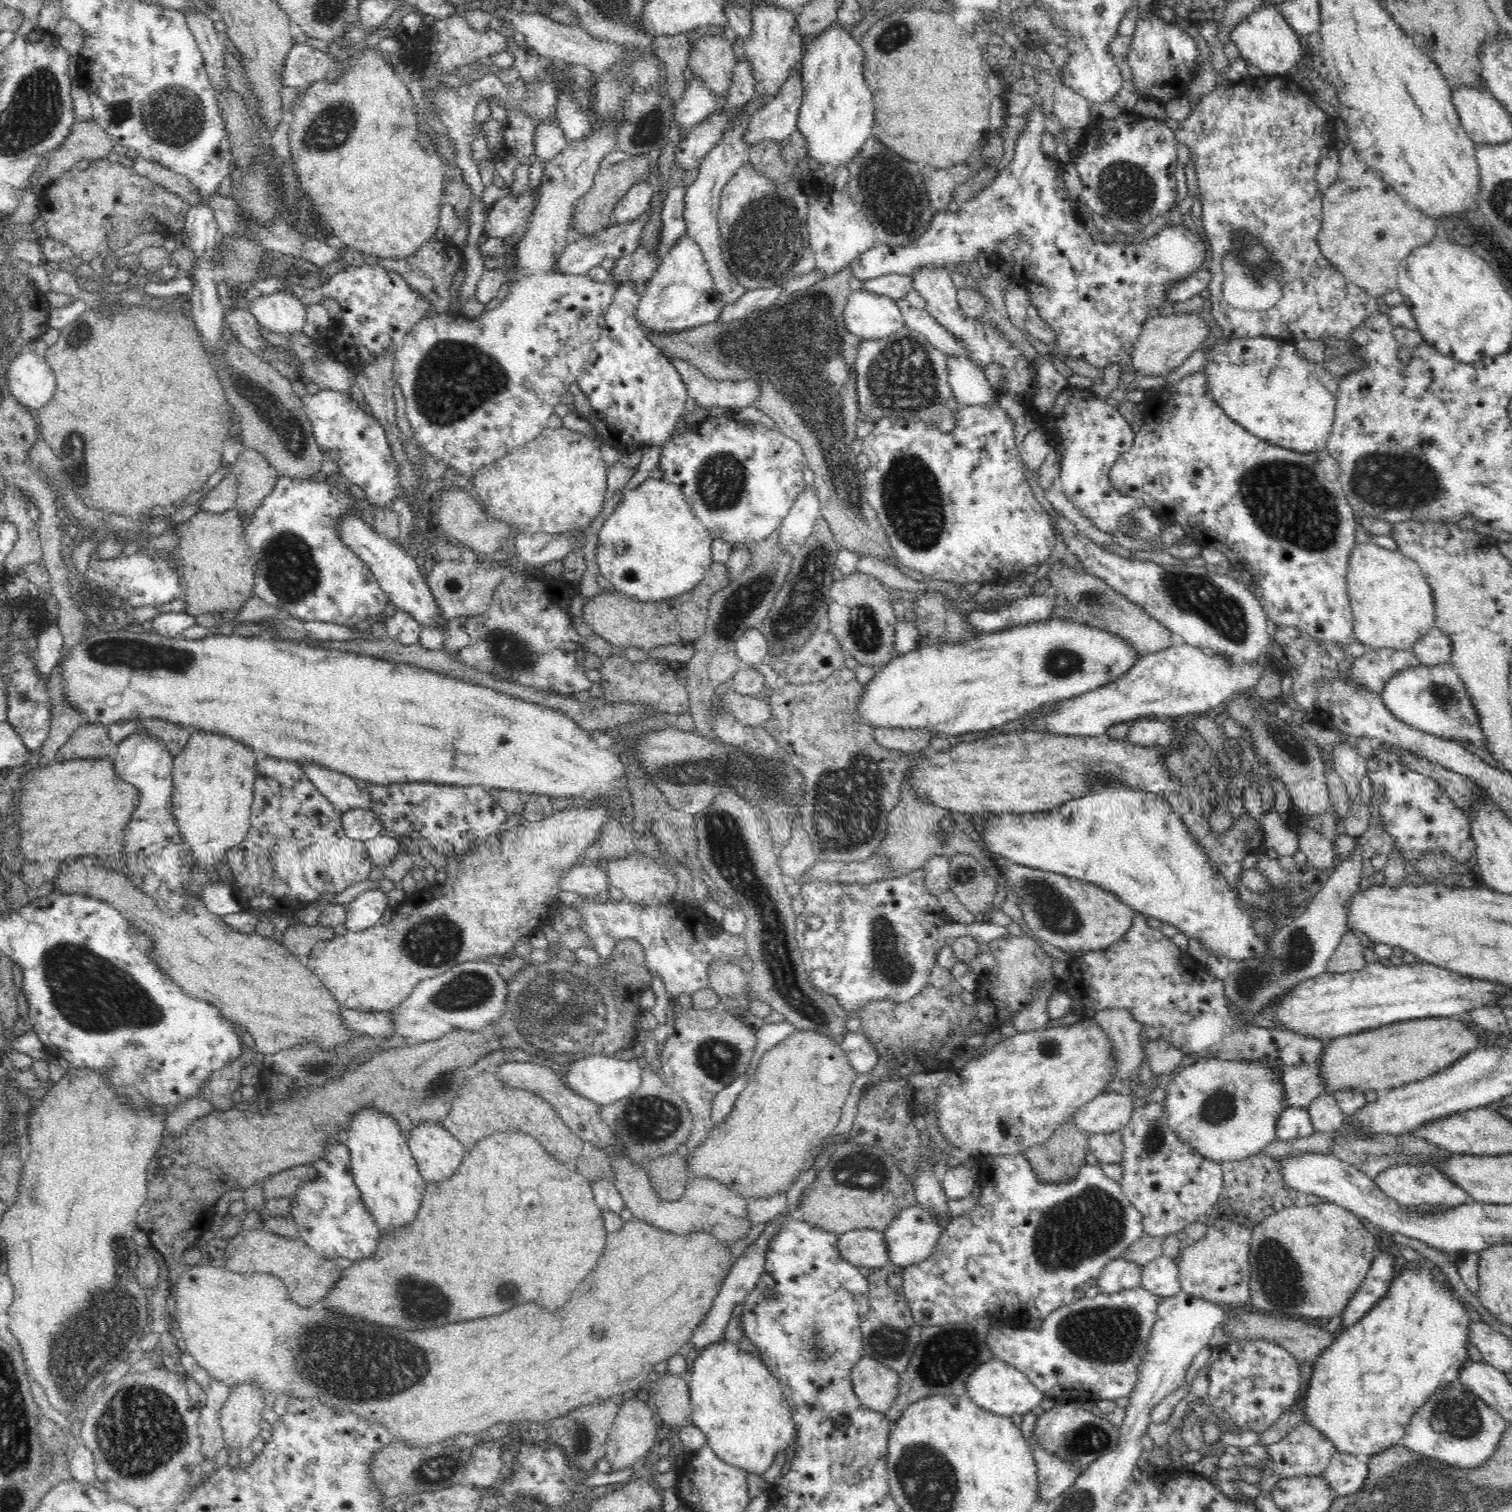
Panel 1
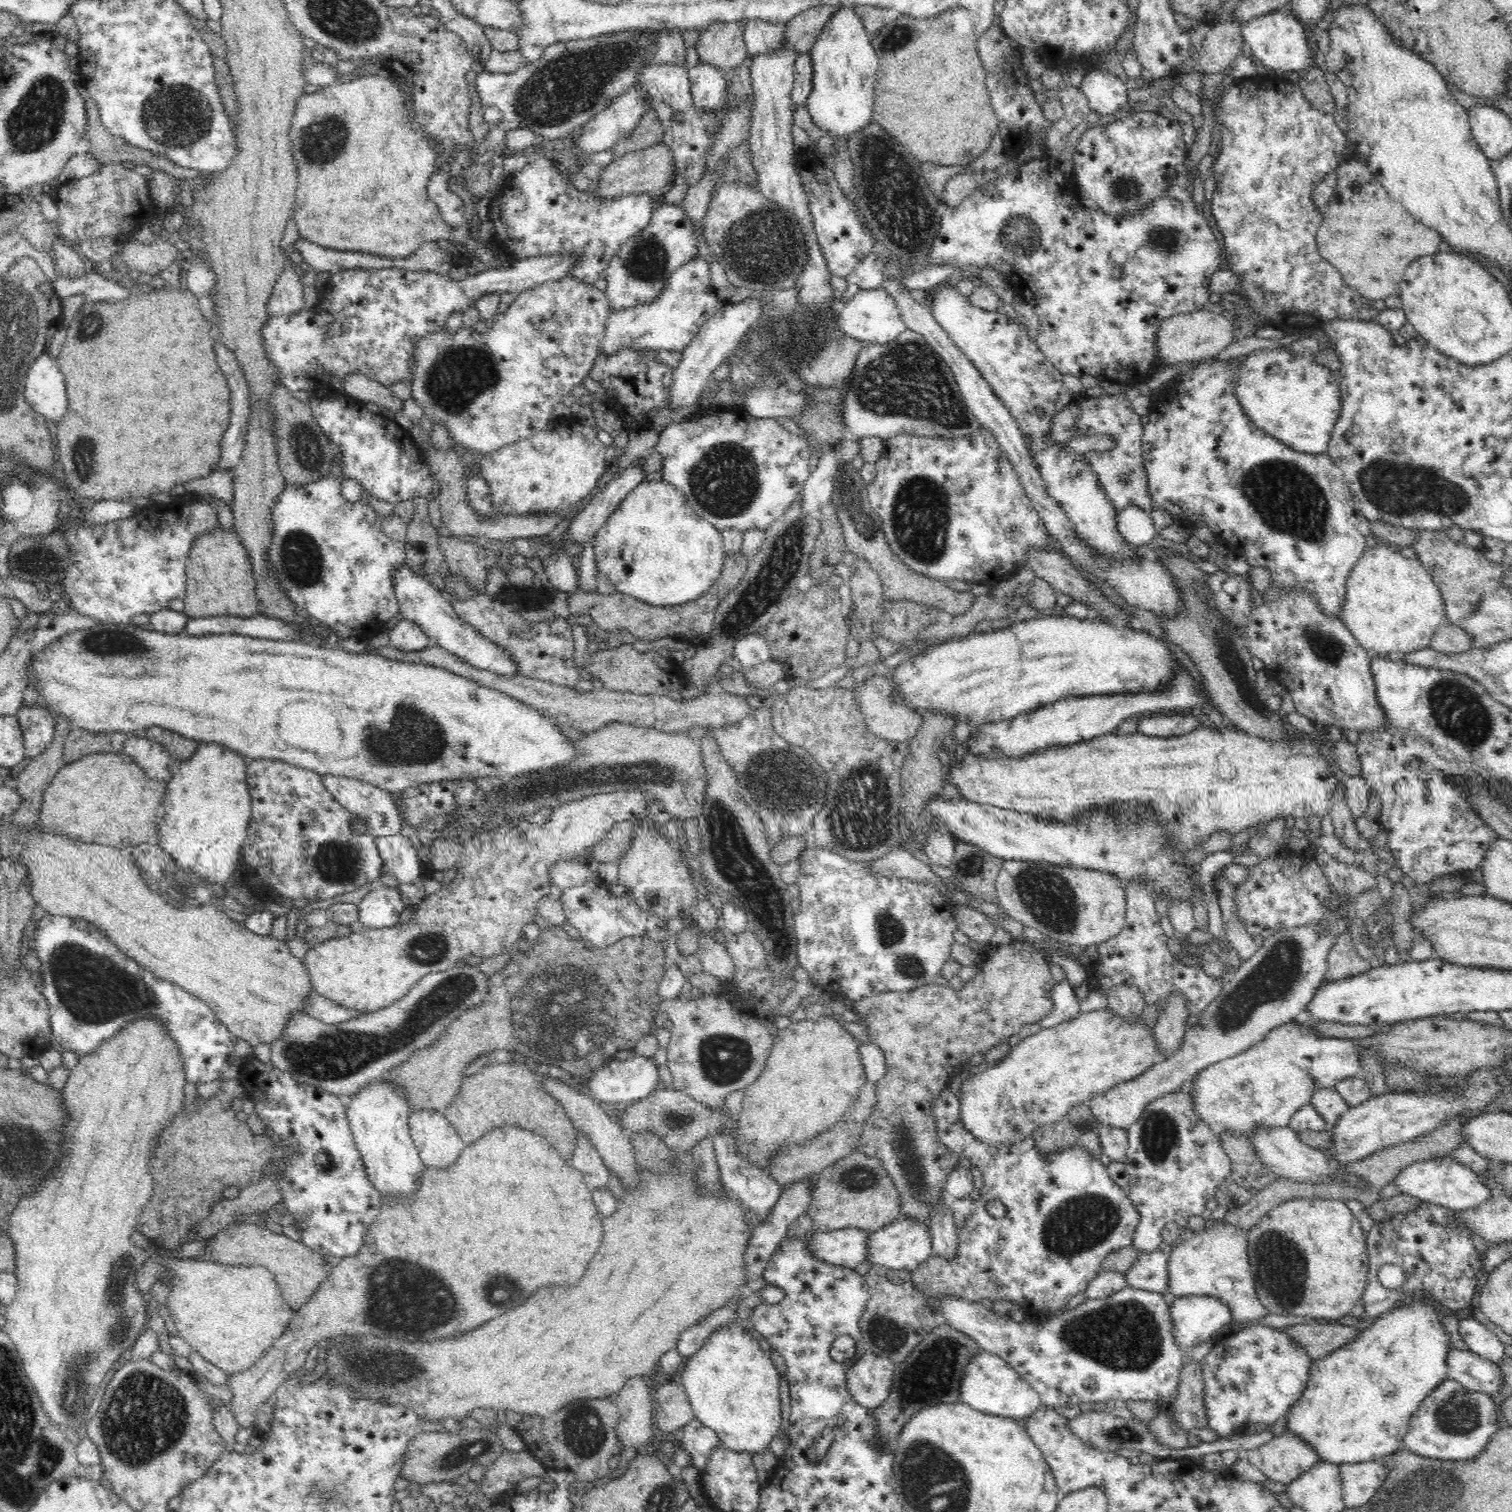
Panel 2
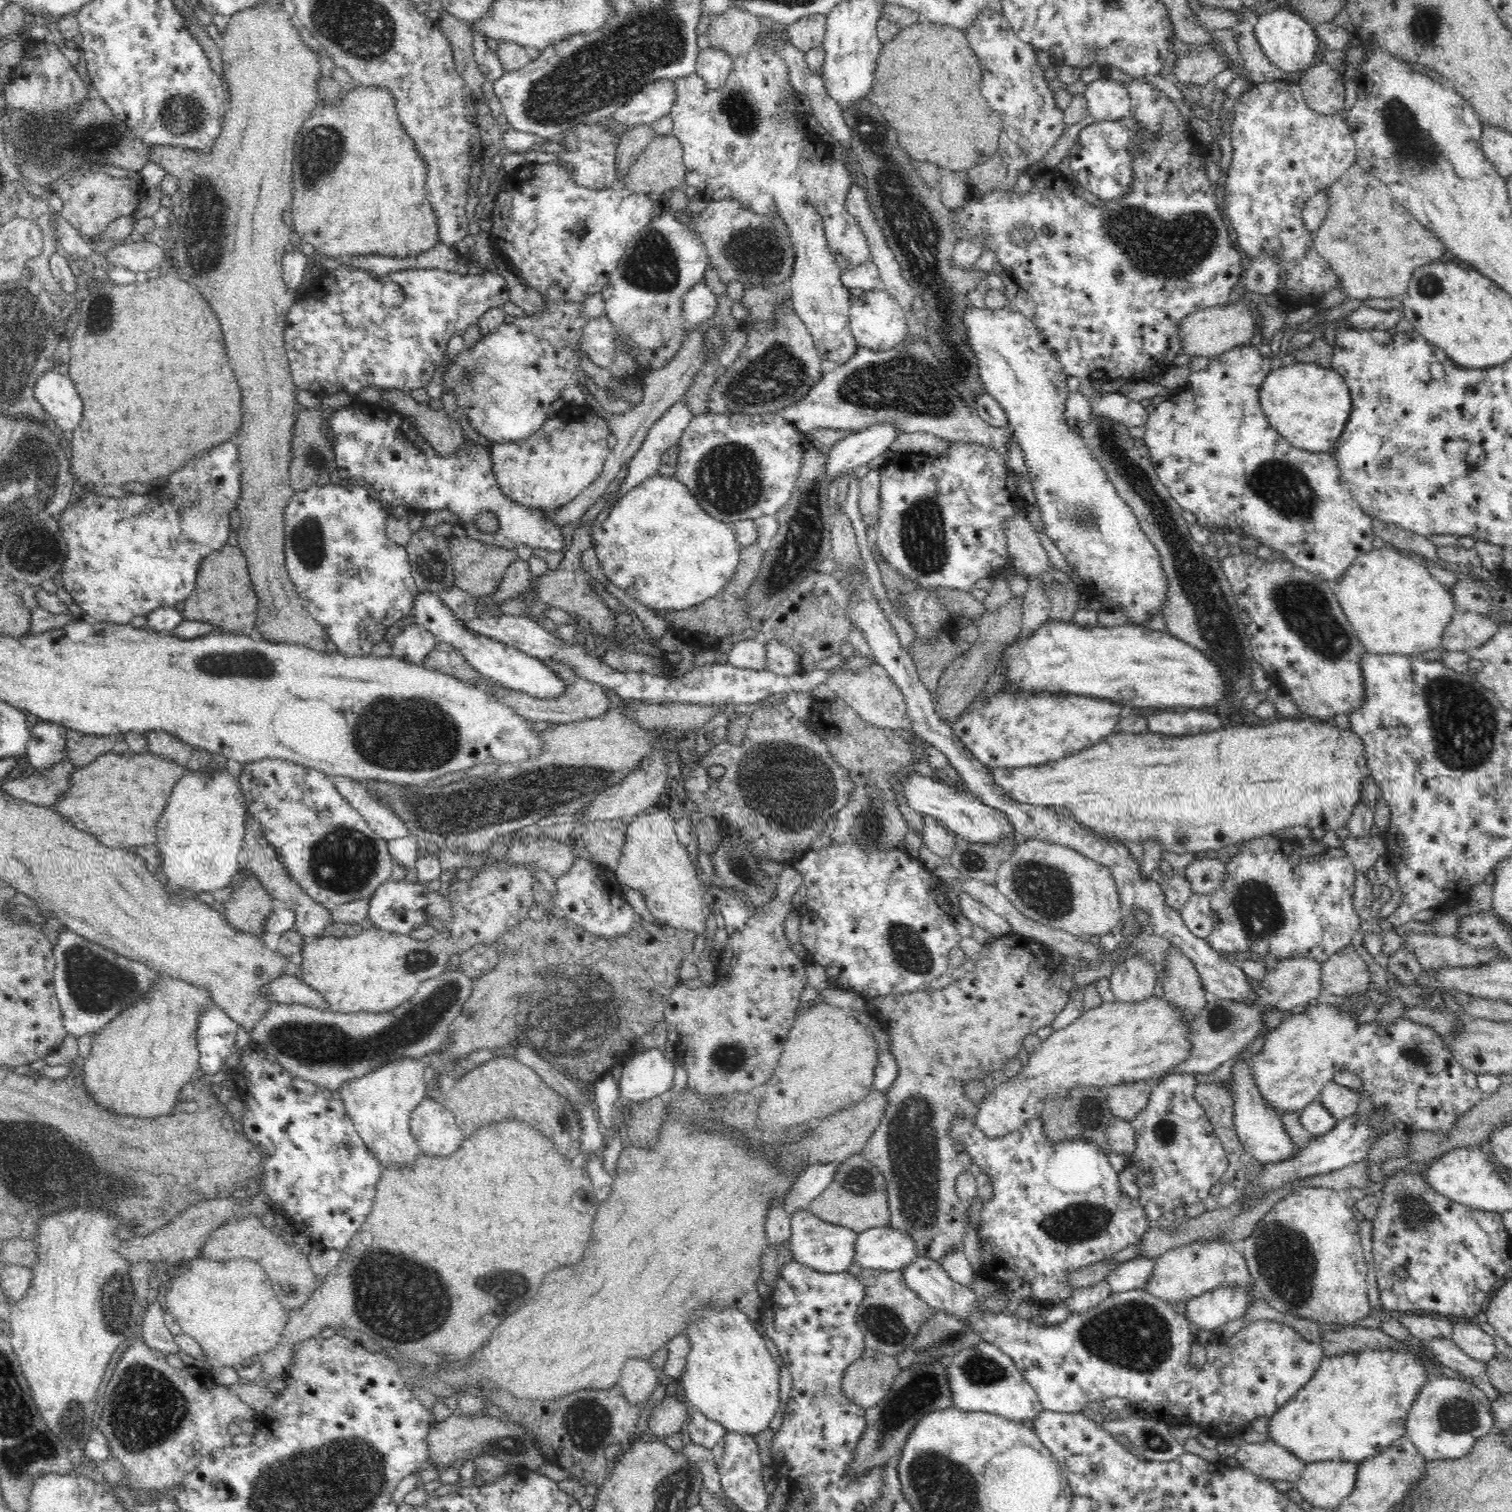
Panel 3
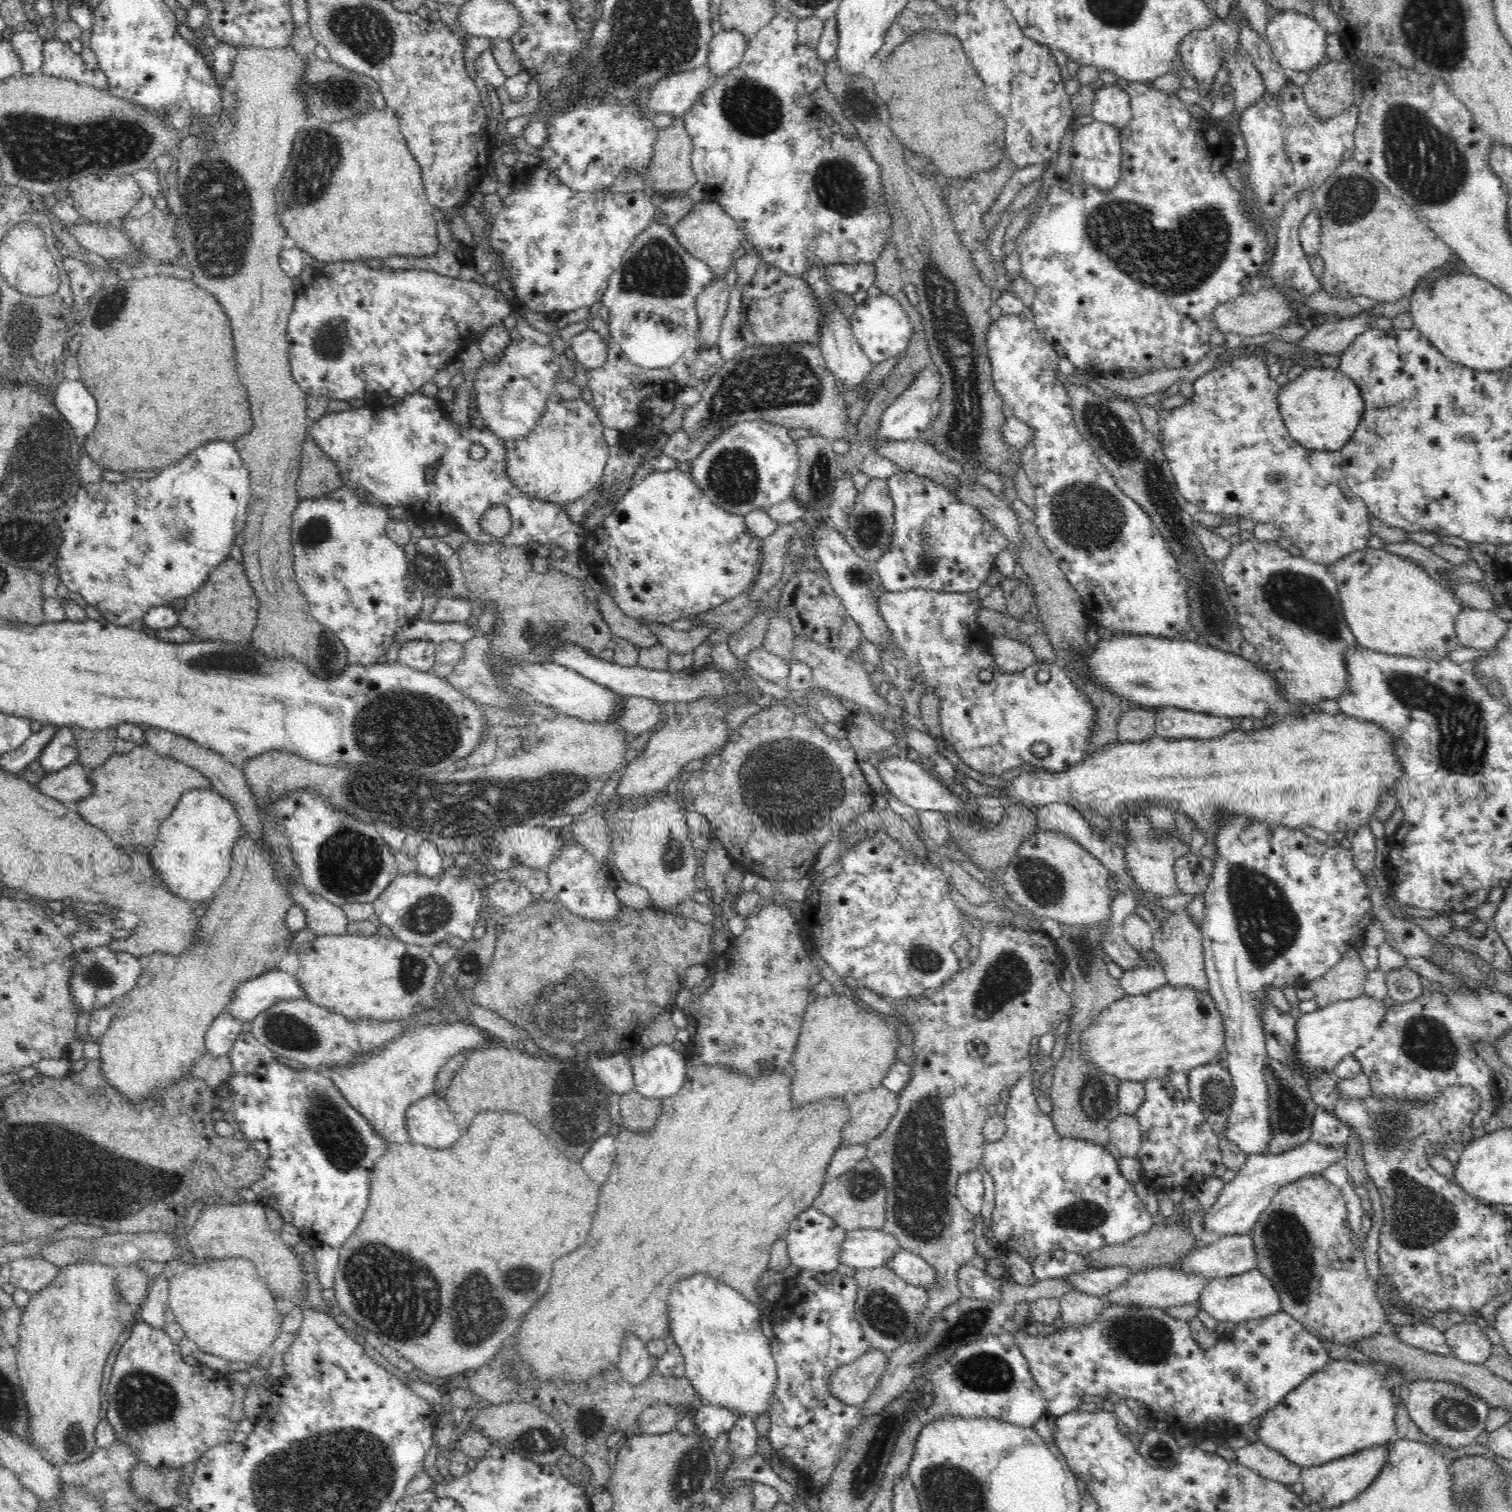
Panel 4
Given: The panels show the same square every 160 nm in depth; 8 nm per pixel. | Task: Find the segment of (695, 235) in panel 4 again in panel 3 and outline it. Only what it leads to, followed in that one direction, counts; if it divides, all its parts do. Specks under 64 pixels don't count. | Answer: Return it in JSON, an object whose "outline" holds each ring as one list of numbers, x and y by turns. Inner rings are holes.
{"outline":[[732,198,709,201,704,212,693,215,688,223,693,232,702,240,709,256,709,264,716,269,722,284,741,282,745,285,754,284,780,284,792,276,794,248,787,225,780,216,758,216,750,208,745,208,740,202]]}

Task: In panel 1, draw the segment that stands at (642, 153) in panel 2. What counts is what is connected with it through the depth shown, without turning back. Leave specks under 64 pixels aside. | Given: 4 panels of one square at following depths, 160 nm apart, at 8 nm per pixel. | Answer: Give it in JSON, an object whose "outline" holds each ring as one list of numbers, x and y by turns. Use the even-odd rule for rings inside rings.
{"outline":[[647,154,632,155,619,164,612,166,604,164,600,167,590,191,575,203,571,223,572,229,576,233,595,234,609,227,610,216,614,213,616,204,626,196,626,192,630,192,631,188,634,188,634,184,638,184,638,182,648,182,651,169,647,157]]}

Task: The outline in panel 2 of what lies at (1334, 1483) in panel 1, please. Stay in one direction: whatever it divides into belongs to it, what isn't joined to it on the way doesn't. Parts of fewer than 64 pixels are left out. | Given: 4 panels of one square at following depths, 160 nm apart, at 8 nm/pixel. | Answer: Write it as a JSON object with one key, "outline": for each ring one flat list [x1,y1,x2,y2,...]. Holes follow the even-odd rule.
{"outline":[[1387,1461,1342,1463,1339,1465,1342,1479,1343,1501,1346,1507,1363,1507,1373,1498,1387,1479]]}

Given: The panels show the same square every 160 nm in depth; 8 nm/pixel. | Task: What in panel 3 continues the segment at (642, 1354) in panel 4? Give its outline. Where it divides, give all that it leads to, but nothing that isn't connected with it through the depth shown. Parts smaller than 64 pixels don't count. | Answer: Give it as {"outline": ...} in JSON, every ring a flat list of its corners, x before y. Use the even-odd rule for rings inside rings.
{"outline":[[644,1358,626,1360,621,1370,619,1385,622,1387,628,1403,638,1407,650,1399,656,1386,660,1383,652,1363]]}

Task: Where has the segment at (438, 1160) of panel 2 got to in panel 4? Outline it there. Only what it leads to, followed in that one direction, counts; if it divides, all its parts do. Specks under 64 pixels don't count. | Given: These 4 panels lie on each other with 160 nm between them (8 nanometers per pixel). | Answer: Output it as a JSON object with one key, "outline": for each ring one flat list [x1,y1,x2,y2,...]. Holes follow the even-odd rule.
{"outline":[[434,1093,410,1104,406,1108,406,1129,409,1141,428,1148,450,1148,458,1142,460,1128,444,1098]]}

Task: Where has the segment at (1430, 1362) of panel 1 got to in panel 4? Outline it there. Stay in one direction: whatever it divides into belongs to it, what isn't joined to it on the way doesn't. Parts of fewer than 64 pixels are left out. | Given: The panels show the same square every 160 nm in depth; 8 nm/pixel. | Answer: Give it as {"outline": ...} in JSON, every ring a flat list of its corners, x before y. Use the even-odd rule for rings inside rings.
{"outline":[[1330,1360,1312,1376,1302,1381,1272,1411,1262,1416,1256,1430,1259,1440,1286,1456,1300,1468,1313,1467,1340,1459,1361,1450,1376,1448,1396,1437,1395,1411,1400,1400,1408,1394,1410,1381,1398,1369,1382,1361,1359,1364,1350,1360]]}

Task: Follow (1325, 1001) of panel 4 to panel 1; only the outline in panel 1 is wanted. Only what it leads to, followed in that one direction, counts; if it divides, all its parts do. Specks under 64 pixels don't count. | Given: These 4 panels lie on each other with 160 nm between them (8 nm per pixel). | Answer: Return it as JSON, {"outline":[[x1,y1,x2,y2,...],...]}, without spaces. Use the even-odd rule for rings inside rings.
{"outline":[[1348,930,1328,959,1327,971,1342,974,1363,969,1369,963,1364,957,1364,948,1365,941,1357,933,1353,934,1352,930]]}

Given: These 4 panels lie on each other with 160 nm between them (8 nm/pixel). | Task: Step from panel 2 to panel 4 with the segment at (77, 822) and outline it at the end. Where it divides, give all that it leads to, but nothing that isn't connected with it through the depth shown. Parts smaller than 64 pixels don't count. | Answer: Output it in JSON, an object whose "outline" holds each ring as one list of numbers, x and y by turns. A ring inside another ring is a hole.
{"outline":[[136,745,130,752,111,754,106,762,90,769,90,781,94,785,92,796,76,802,76,812,88,823,104,830,117,847,132,845,137,848,153,846,163,820,174,810,180,796,190,790,214,790,210,780,195,768,170,756,158,754,152,747]]}

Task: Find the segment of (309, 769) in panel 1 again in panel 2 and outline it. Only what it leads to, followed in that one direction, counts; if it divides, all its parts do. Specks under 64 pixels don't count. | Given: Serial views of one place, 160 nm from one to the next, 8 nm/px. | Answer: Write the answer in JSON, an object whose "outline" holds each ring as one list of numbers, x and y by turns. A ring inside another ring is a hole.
{"outline":[[322,775,321,777,326,791,344,808,358,815,360,819,364,819,369,832,375,837,392,836,400,832,402,828,401,818,390,792,354,778,347,778,347,776]]}

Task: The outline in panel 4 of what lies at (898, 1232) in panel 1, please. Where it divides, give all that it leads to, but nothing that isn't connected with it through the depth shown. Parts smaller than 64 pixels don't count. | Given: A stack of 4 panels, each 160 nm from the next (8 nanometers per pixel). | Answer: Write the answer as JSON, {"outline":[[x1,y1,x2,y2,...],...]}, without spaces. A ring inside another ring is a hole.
{"outline":[[883,1229,854,1230,842,1242,841,1264,856,1270,887,1266,900,1248,898,1239]]}

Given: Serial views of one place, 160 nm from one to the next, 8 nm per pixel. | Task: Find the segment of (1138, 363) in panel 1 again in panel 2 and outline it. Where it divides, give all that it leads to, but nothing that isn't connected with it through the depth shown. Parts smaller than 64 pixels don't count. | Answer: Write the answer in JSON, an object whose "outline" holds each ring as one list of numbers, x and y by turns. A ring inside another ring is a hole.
{"outline":[[1194,311,1162,320,1157,330,1155,345,1157,358,1163,366,1184,364,1184,362,1202,362,1216,356,1229,344,1235,342,1231,316,1226,317,1211,311]]}

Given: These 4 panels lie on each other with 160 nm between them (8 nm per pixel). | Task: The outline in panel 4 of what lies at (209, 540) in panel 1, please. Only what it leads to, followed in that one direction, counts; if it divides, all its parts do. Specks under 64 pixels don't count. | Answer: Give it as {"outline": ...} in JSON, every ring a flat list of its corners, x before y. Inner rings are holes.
{"outline":[[228,556,213,571,206,582,190,597,185,597,185,608,179,612,180,625,200,628,194,636,204,640,226,641,231,644,248,644,257,623,258,599,249,583,243,563],[194,612,194,614,188,614],[198,612,198,614,196,614]]}

